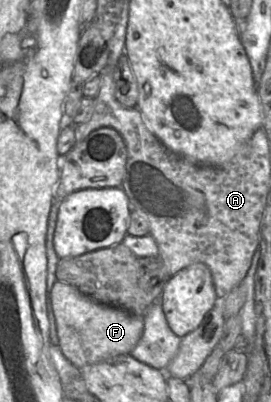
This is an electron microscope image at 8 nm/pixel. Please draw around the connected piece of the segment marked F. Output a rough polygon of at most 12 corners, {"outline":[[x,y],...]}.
{"outline":[[57,280],[61,352],[79,370],[130,354],[144,317]]}

